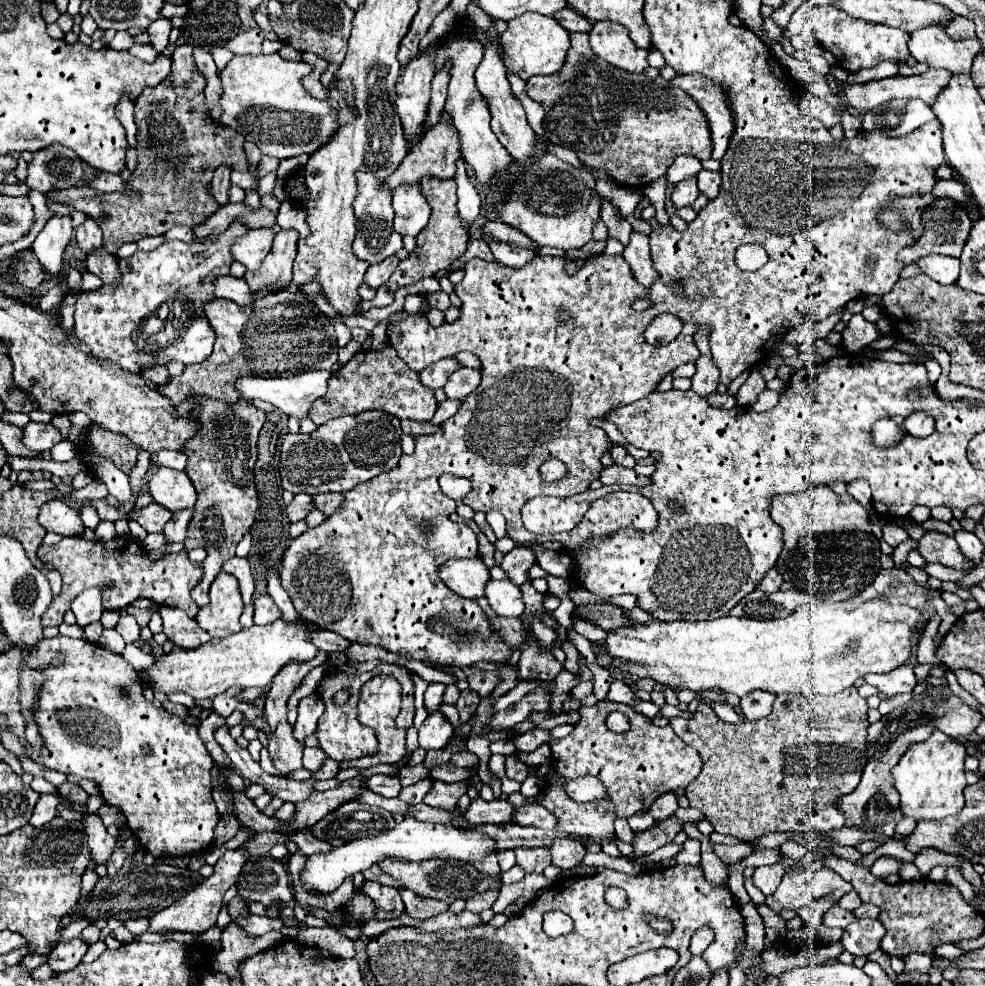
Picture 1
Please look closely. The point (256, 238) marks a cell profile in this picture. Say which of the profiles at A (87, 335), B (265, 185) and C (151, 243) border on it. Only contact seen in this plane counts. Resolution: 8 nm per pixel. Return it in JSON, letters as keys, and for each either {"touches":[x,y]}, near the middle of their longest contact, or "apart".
{"A":{"touches":[234,242]},"B":"apart","C":"apart"}

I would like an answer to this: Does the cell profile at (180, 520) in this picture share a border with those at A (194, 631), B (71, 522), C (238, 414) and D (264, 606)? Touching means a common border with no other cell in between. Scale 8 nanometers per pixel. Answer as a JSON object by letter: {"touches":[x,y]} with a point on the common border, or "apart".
{"A":"apart","B":"apart","C":{"touches":[188,526]},"D":"apart"}

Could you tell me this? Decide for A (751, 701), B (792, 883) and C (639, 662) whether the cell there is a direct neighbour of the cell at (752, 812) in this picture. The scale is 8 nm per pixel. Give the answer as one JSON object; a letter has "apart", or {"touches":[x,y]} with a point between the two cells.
{"A":{"touches":[765,715]},"B":"apart","C":{"touches":[813,695]}}

